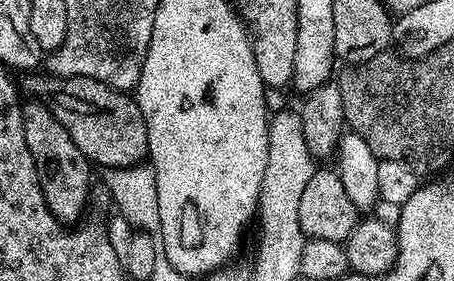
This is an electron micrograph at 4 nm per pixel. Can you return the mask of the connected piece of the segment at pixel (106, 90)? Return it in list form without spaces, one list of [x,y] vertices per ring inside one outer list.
[[[30,72],[23,78],[21,89],[51,110],[72,136],[72,144],[95,167],[134,166],[147,157],[148,128],[137,101],[129,93],[100,84],[100,80],[56,78],[49,72]]]

